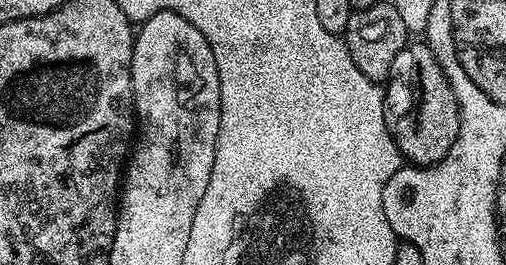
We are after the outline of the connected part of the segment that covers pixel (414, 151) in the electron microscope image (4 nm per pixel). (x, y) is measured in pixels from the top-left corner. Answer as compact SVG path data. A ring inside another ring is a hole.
M411 40L397 57L385 82L387 127L399 153L416 167L436 166L453 148L459 131L459 105L453 88L426 41Z

